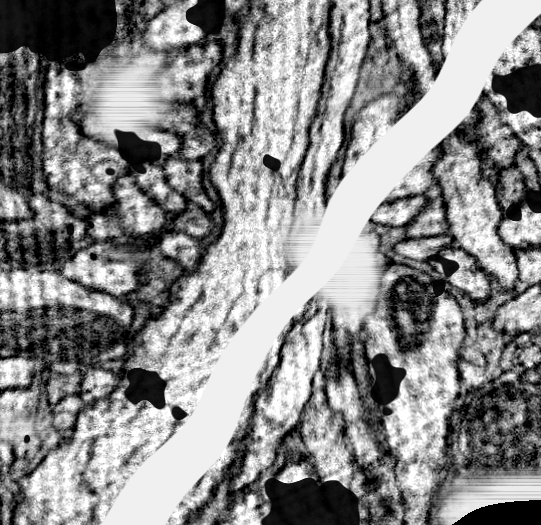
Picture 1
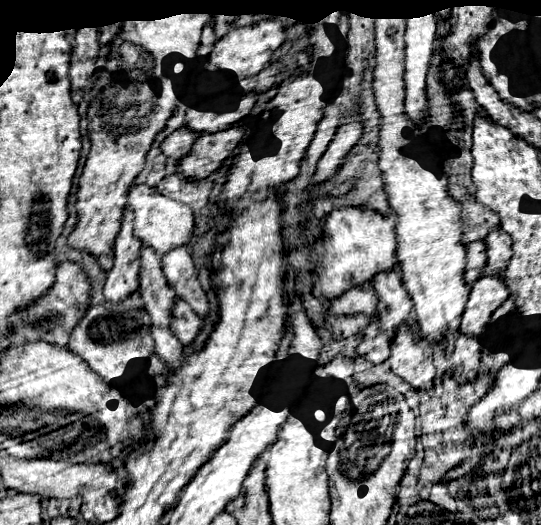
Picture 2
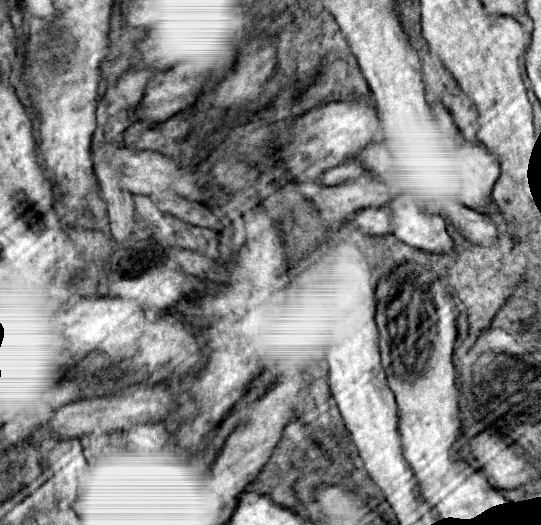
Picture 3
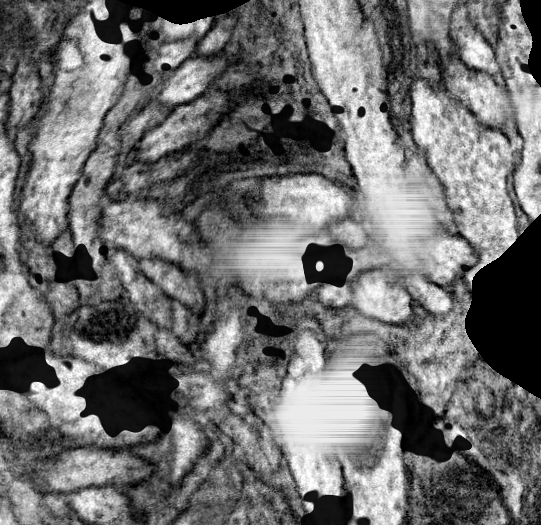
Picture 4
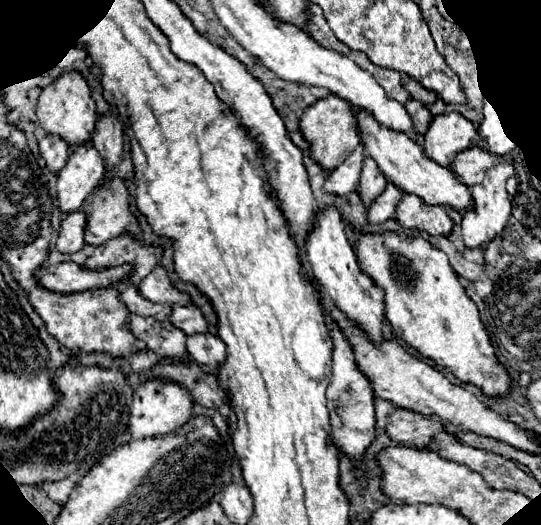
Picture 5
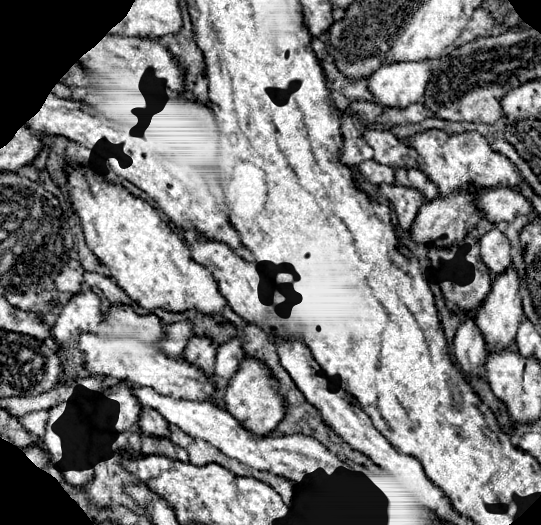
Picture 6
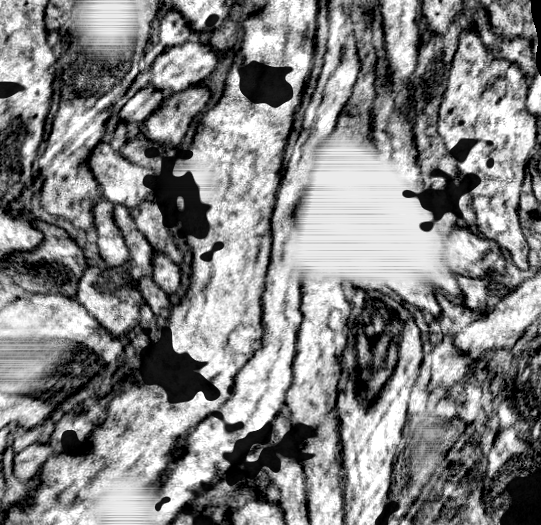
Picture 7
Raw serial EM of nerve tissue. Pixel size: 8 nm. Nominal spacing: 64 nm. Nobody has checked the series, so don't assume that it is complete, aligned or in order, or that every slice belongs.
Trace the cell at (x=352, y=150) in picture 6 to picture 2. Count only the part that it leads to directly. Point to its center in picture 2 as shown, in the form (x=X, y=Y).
(x=168, y=346)

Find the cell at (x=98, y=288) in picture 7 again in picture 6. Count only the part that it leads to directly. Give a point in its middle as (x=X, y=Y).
(x=397, y=86)

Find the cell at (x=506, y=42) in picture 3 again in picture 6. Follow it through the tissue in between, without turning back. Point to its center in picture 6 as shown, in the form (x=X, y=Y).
(x=254, y=524)

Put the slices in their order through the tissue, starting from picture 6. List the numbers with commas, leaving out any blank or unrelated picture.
6, 5, 1, 7, 2, 3, 4

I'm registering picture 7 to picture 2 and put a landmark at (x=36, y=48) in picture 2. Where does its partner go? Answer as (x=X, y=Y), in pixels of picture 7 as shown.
(x=10, y=1)

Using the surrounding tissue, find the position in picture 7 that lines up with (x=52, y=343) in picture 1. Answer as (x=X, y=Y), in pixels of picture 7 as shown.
(x=42, y=376)

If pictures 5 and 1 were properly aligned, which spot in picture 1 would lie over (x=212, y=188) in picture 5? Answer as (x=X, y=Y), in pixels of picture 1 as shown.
(x=273, y=123)

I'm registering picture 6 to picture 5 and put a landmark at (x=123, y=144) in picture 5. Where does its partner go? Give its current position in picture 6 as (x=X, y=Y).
(x=457, y=360)

